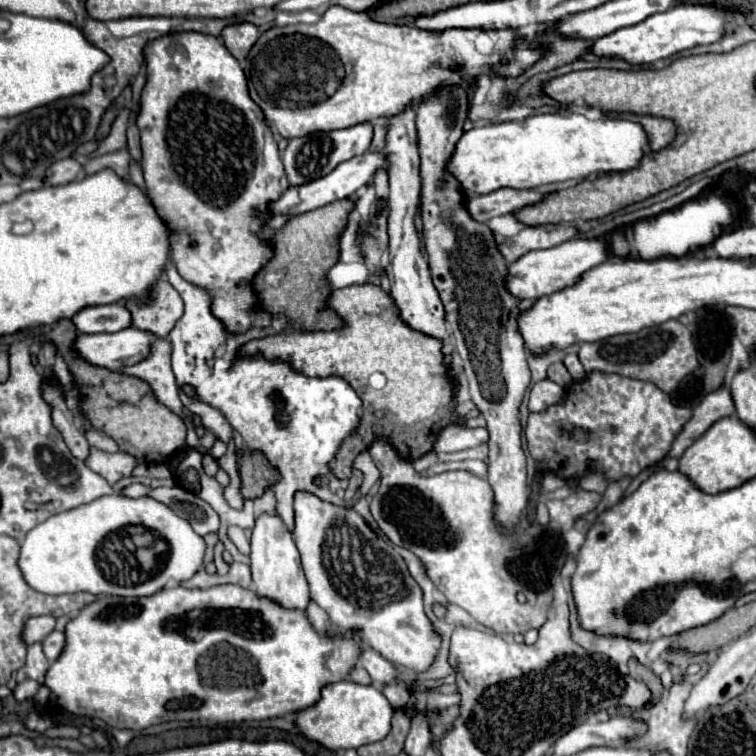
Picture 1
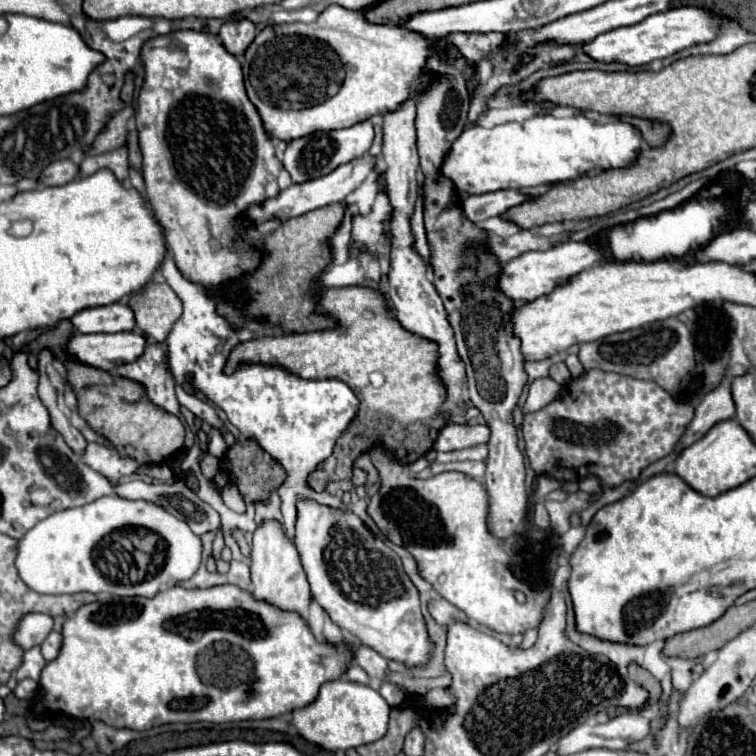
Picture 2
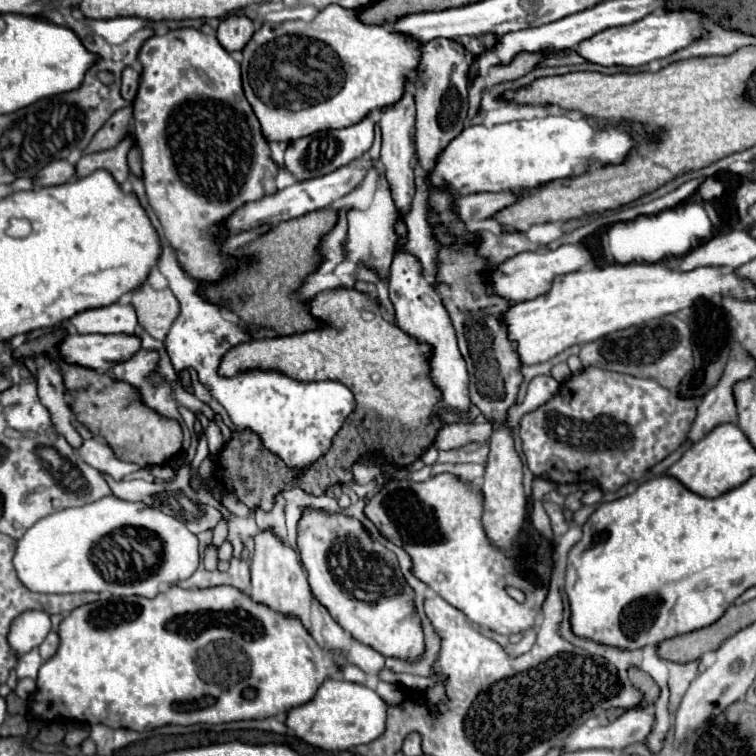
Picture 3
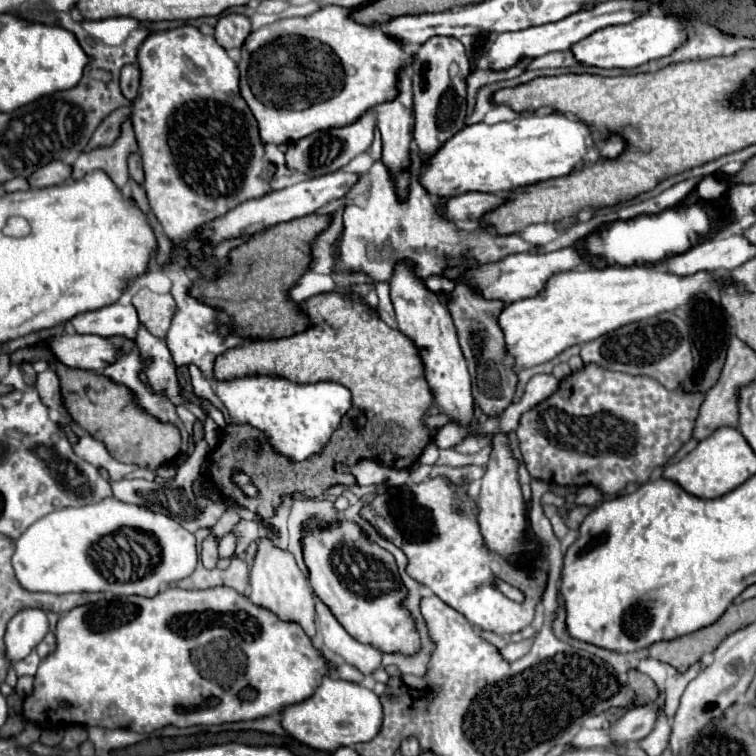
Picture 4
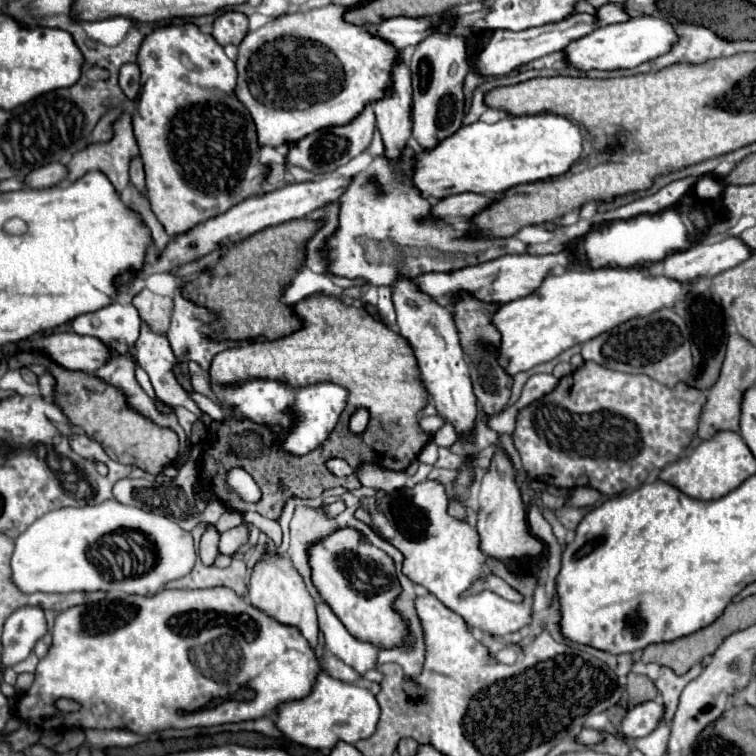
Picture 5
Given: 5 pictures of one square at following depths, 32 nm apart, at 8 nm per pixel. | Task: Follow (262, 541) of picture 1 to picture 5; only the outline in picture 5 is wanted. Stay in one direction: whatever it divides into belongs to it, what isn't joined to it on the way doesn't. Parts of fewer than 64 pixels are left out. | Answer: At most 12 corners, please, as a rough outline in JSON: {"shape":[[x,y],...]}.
{"shape":[[266,552],[248,600],[316,646],[314,600],[292,560]]}

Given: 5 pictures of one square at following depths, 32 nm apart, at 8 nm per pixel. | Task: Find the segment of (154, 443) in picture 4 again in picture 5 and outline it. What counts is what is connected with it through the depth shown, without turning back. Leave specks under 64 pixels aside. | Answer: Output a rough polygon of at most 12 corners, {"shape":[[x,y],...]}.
{"shape":[[18,350],[8,368],[44,364],[70,424],[110,458],[162,474],[178,436],[138,414],[102,378]]}

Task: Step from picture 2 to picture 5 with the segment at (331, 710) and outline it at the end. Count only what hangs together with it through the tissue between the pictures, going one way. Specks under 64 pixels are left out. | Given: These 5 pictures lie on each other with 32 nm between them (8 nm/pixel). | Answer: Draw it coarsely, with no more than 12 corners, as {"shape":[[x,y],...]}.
{"shape":[[320,672],[278,708],[296,744],[332,750],[374,734],[376,696]]}

